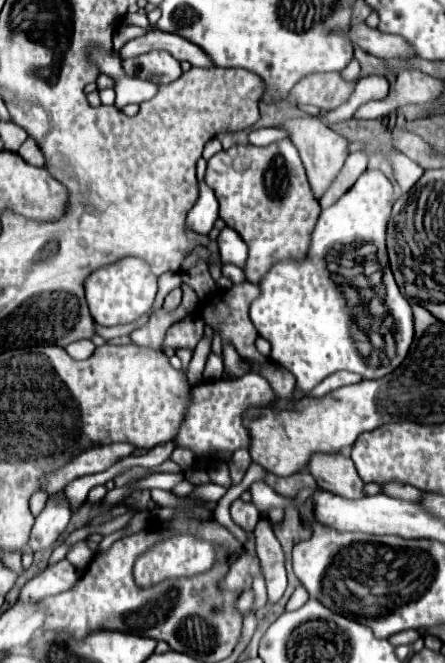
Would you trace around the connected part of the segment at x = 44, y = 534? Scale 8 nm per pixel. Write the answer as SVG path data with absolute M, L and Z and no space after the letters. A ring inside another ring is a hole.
M46 503L44 511L36 517L36 523L30 531L30 547L34 551L44 551L52 547L58 537L64 533L68 521L70 521L70 509L64 503Z

